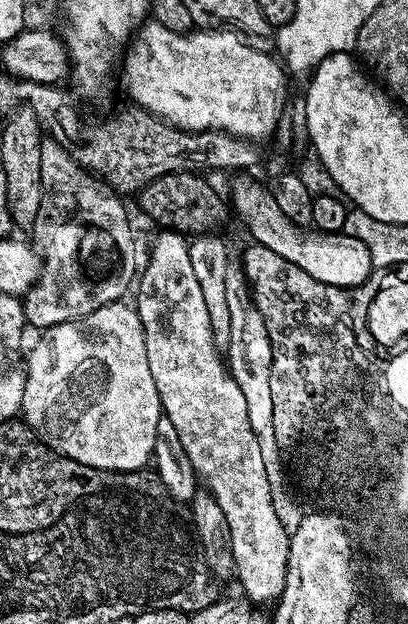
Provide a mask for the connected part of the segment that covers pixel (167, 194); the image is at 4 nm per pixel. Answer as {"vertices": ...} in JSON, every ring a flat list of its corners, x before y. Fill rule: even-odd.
{"vertices":[[175,172,166,174,138,193,139,211,145,212,152,220,153,225,164,230,171,230,181,234,212,234,224,219,230,216,230,208,224,200,207,184,203,175,194,172],[225,202,225,205,224,205],[161,224,161,225,160,225]]}

